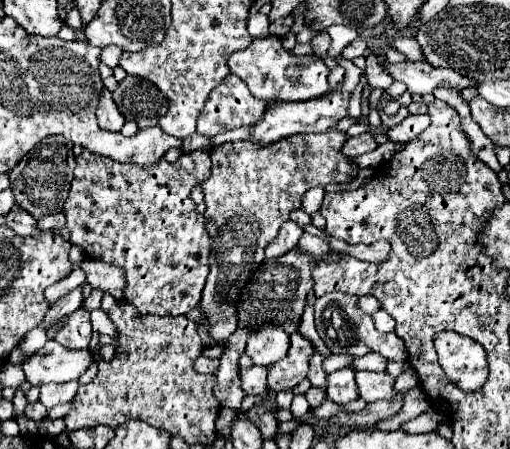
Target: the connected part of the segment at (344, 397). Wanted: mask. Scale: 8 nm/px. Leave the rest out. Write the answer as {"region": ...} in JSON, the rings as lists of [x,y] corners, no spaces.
{"region":[[[350,367],[338,369],[334,373],[328,375],[328,383],[326,383],[326,395],[330,401],[344,405],[348,401],[358,399],[358,387],[354,381],[354,371]]]}

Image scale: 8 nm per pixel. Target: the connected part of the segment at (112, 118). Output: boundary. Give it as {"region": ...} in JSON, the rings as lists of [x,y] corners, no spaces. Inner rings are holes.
{"region":[[[106,87],[100,93],[100,103],[98,103],[98,109],[96,109],[96,117],[98,117],[98,125],[102,129],[120,131],[122,125],[124,125],[124,117],[118,111],[118,105],[114,105],[112,93]]]}

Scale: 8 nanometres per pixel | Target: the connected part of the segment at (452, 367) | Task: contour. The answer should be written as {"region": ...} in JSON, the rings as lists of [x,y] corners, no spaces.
{"region":[[[444,331],[436,335],[434,347],[442,371],[454,385],[466,393],[482,389],[488,377],[488,361],[482,345],[454,331]]]}

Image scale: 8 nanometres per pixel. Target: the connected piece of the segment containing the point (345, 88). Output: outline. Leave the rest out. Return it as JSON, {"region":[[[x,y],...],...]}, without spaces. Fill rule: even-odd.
{"region":[[[342,55],[338,57],[338,61],[344,61],[344,69],[346,69],[346,79],[344,79],[340,91],[330,91],[324,97],[318,97],[318,99],[312,99],[312,101],[302,101],[302,103],[278,101],[278,103],[270,105],[264,119],[260,119],[254,125],[252,141],[262,141],[264,145],[270,145],[270,143],[274,143],[282,137],[294,135],[294,133],[320,133],[320,131],[326,131],[330,127],[336,127],[336,123],[342,117],[346,117],[346,109],[348,109],[352,89],[358,85],[358,79],[362,75],[362,71],[356,65],[352,65],[352,61],[346,61]]]}

